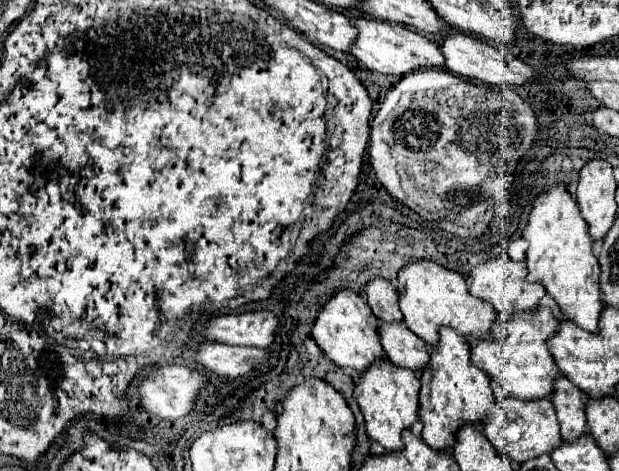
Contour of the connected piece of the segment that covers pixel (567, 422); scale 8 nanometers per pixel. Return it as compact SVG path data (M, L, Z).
M557 375L553 381L551 403L555 405L557 419L561 423L561 437L565 441L573 441L579 435L587 433L587 419L585 419L585 395L575 389L575 385L567 379Z

